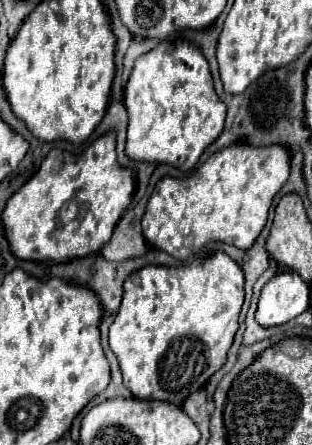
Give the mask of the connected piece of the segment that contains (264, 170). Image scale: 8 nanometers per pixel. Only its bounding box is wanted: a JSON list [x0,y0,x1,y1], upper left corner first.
[141,143,289,261]

